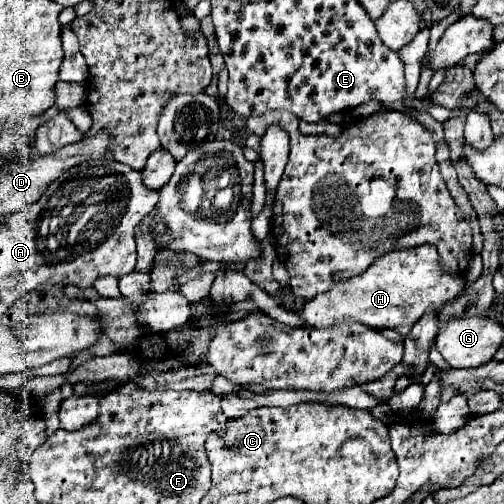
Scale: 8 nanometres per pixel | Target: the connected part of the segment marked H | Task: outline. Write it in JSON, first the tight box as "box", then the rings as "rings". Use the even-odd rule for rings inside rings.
{"box":[298,244,464,334],"rings":[[[422,244],[416,248],[392,250],[378,256],[362,274],[338,280],[330,286],[328,292],[316,294],[310,300],[302,302],[298,316],[312,328],[328,328],[338,322],[360,322],[370,328],[396,328],[402,334],[408,334],[414,320],[418,320],[430,306],[436,310],[448,300],[456,298],[464,290],[464,278],[452,276],[438,266],[436,248]]]}

